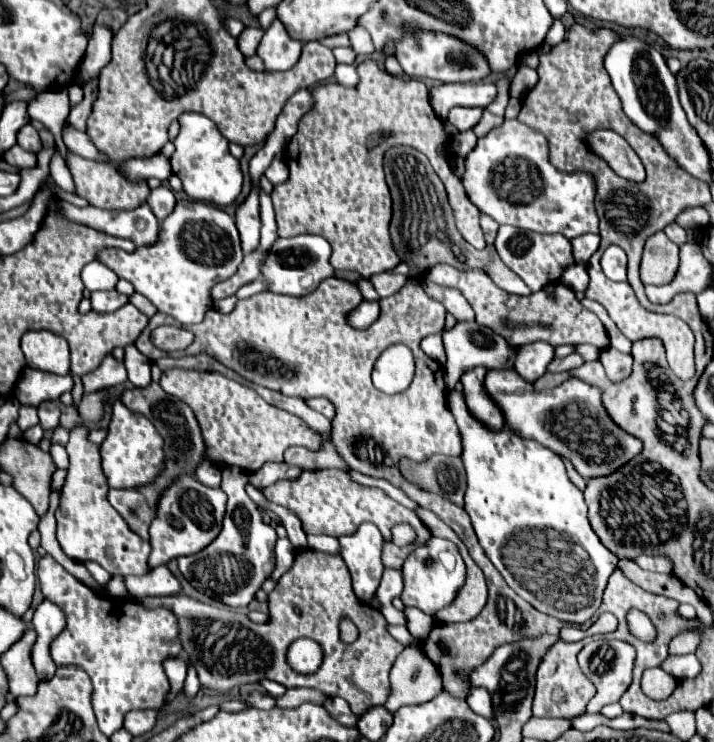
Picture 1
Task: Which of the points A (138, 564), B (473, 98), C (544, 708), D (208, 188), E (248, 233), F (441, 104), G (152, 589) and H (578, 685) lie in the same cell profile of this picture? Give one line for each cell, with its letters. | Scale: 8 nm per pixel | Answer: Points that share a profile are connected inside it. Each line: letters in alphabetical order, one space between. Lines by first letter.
A
B F
C H
D
E
G

